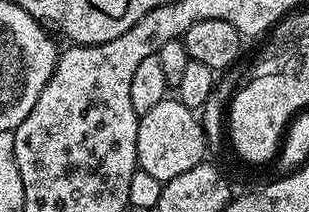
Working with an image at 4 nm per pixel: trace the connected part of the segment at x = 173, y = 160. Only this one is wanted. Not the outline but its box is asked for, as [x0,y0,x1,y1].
[137,96,208,183]

